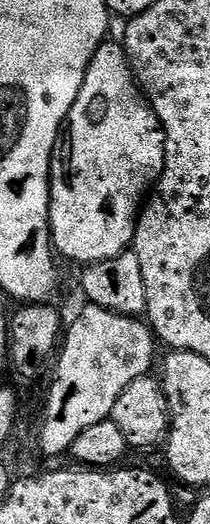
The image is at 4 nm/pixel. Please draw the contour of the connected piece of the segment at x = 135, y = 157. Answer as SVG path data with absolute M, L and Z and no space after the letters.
M106 41L94 53L94 57L86 69L82 89L78 89L78 97L68 114L62 137L57 139L56 147L52 150L52 184L50 185L50 209L48 210L48 227L52 231L52 245L55 254L61 260L63 260L62 258L69 259L72 263L80 263L79 265L106 261L110 257L118 257L131 248L132 240L136 237L136 220L142 210L142 204L154 184L160 179L160 174L164 168L164 158L166 157L166 137L160 127L158 117L154 113L152 104L148 102L144 92L140 89L139 83L136 82L136 77L132 73L131 65L128 64L123 46L119 42L112 42Z

